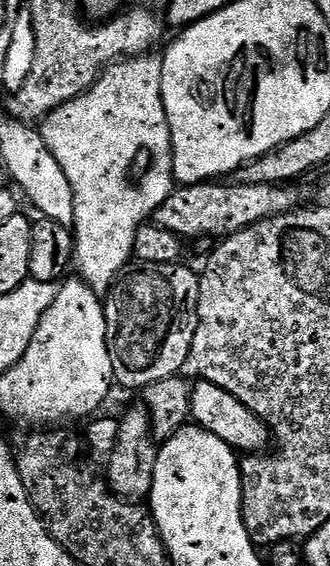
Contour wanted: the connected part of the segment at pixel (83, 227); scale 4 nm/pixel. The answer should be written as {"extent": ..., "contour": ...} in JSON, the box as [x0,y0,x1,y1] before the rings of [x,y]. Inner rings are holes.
{"extent":[39,55,174,295],"contour":[[[141,55],[139,57],[129,57],[127,59],[121,59],[111,65],[108,66],[107,69],[104,70],[103,73],[100,74],[100,78],[96,80],[96,82],[92,85],[92,88],[86,90],[85,93],[81,95],[81,97],[76,97],[72,101],[67,101],[66,104],[64,104],[62,107],[58,107],[53,111],[53,113],[49,113],[47,117],[44,118],[42,124],[39,126],[39,132],[41,136],[44,137],[46,147],[50,149],[50,151],[53,153],[54,157],[57,159],[58,163],[61,164],[62,171],[66,173],[66,178],[70,181],[70,188],[74,195],[74,265],[75,268],[78,270],[80,268],[79,276],[83,279],[85,283],[91,287],[91,289],[96,290],[97,293],[104,295],[107,294],[112,280],[120,274],[121,271],[124,270],[125,265],[129,264],[133,260],[132,256],[132,248],[134,247],[134,235],[138,231],[138,227],[142,224],[145,224],[155,214],[157,207],[159,207],[162,203],[166,201],[166,199],[169,197],[170,194],[172,194],[173,188],[174,188],[174,174],[172,172],[172,136],[170,135],[170,123],[166,119],[166,107],[162,103],[162,60],[159,56],[156,55]],[[139,157],[148,157],[148,170],[145,171],[144,174],[140,177],[140,182],[135,185],[134,182],[132,182],[132,168],[136,165],[136,160],[139,159]]]}

